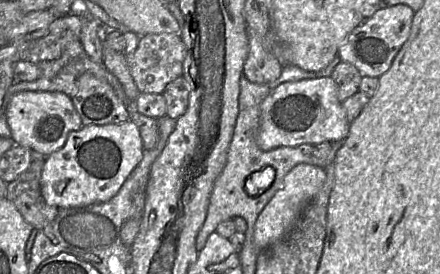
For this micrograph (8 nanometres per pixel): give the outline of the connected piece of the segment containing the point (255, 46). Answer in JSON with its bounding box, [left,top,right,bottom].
[243,37,282,84]

